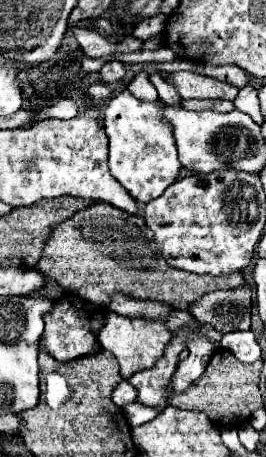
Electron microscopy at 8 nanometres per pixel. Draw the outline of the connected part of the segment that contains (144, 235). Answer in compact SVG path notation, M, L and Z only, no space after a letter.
M96 202L76 212L72 218L52 226L52 232L36 264L44 276L56 280L66 292L76 294L96 306L108 306L114 292L122 292L140 300L156 300L188 310L188 304L206 292L236 288L244 284L242 274L232 276L200 276L168 266L162 256L156 256L152 232L142 216L128 216L110 204Z

